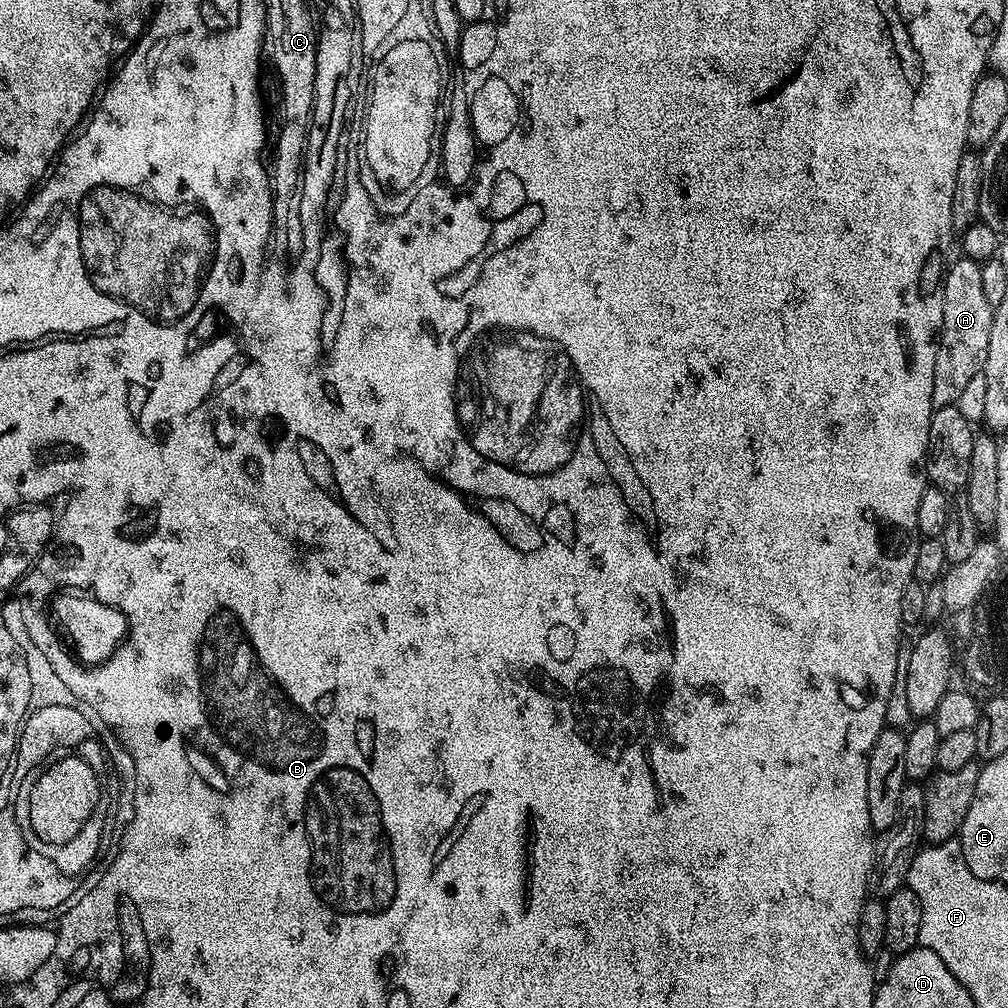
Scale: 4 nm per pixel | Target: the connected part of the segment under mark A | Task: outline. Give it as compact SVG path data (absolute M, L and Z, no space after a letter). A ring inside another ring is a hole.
M959 258L947 265L942 281L944 305L942 306L942 326L936 345L934 362L934 394L932 402L936 408L955 404L958 394L974 378L974 374L984 371L986 350L990 350L990 326L994 309L986 302L982 287L982 270L975 260Z

